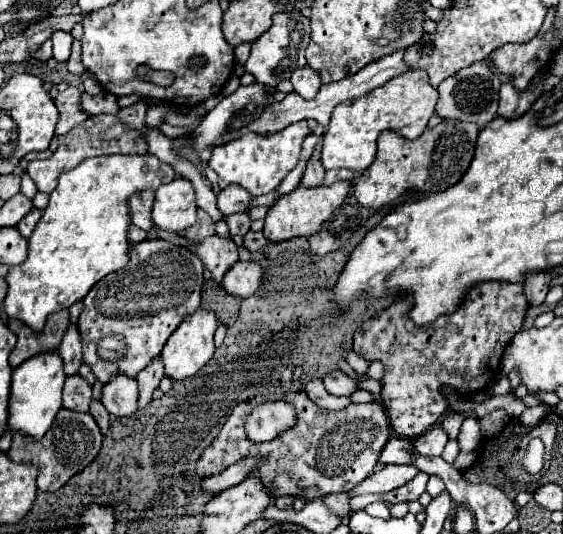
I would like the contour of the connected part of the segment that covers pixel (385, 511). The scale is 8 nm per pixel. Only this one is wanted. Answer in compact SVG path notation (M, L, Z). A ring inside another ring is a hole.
M379 498L379 500L375 500L373 504L369 504L367 508L365 508L365 512L369 514L369 516L377 516L377 518L391 518L391 502L389 500L383 500L383 498Z

